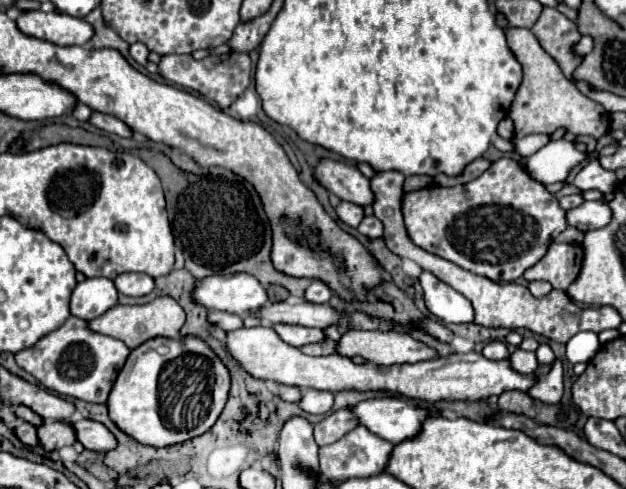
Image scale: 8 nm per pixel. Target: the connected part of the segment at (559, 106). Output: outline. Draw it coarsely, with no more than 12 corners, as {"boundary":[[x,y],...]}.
{"boundary":[[506,27],[524,69],[514,135],[600,139],[606,109],[578,91],[530,29]]}

